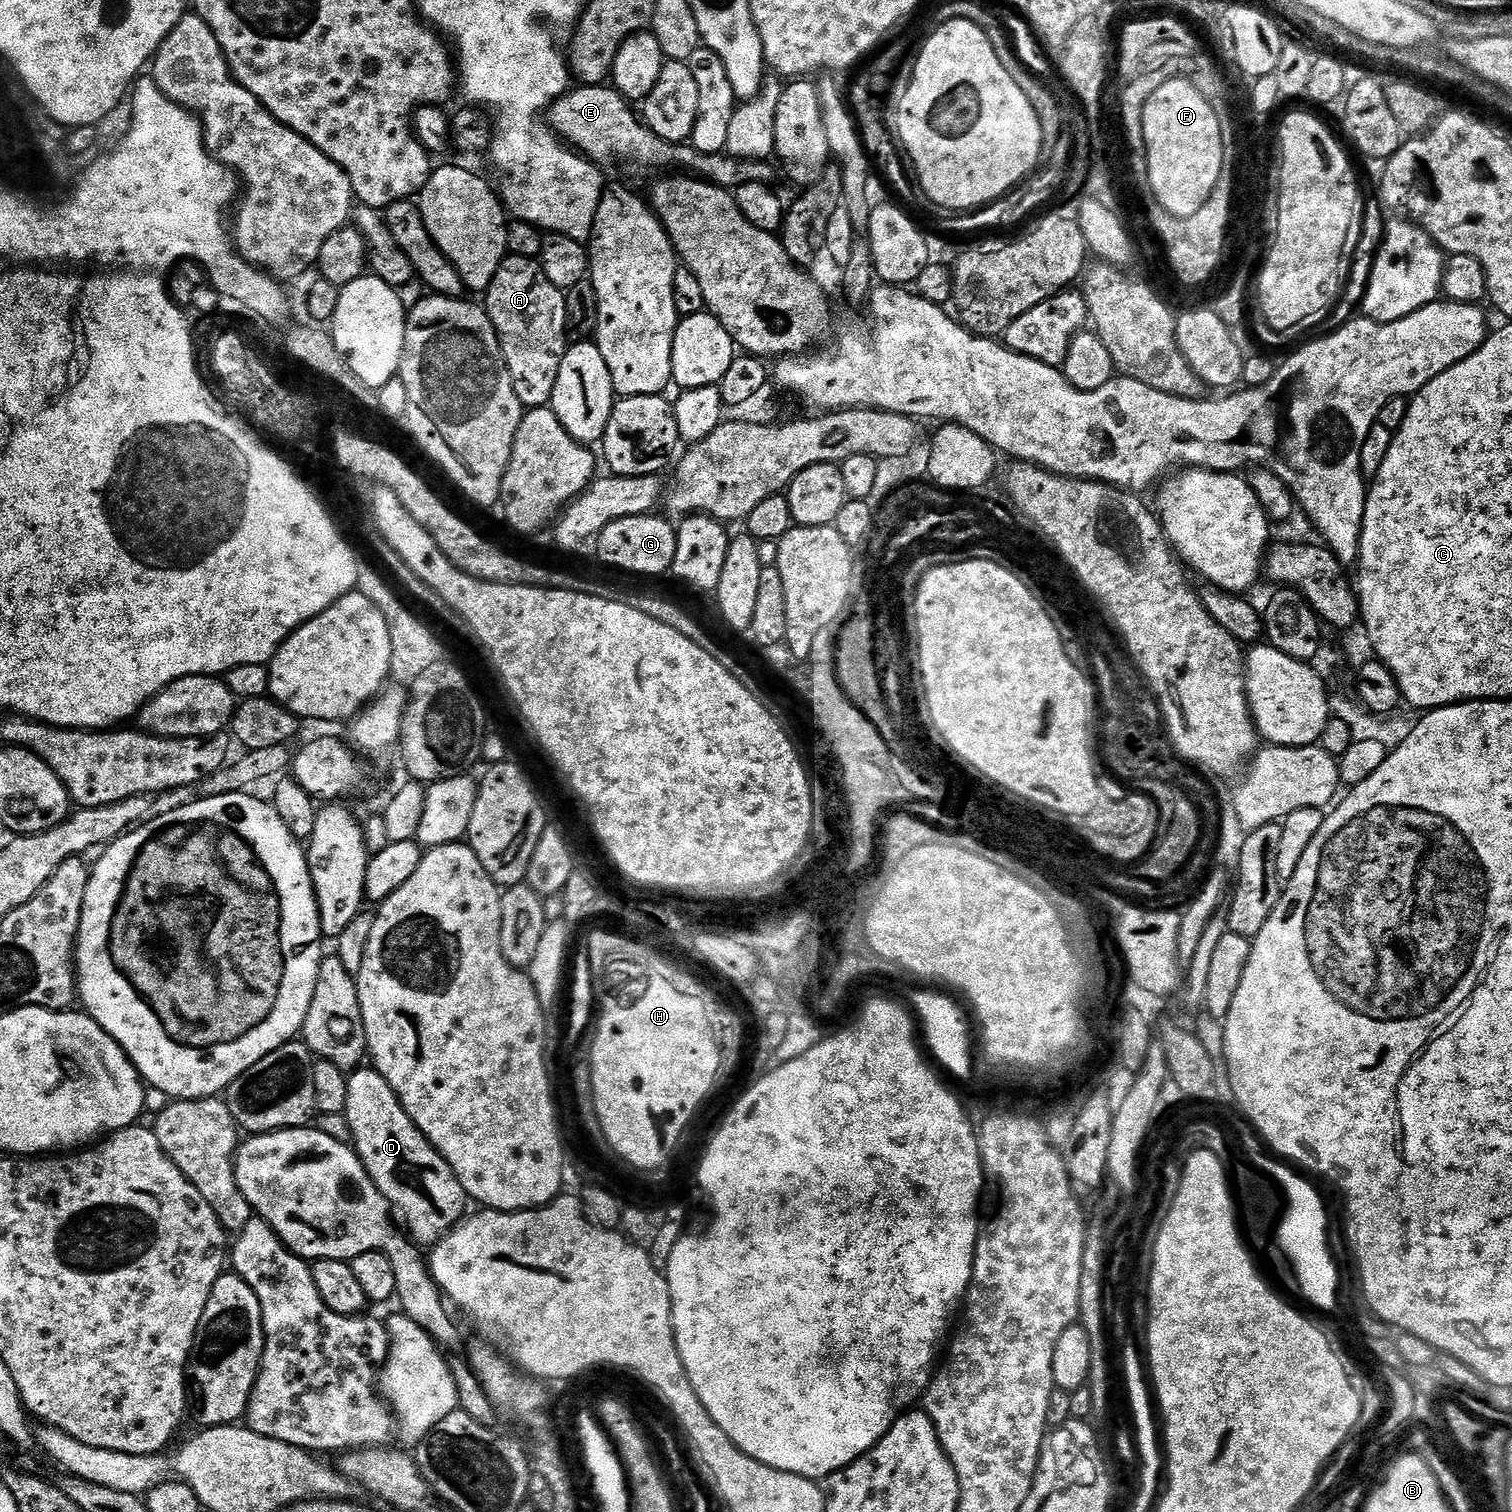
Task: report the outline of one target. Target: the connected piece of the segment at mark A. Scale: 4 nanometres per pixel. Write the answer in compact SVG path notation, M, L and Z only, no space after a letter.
M509 255L500 264L486 293L486 311L490 322L500 337L500 349L510 370L510 382L514 382L514 394L524 403L525 409L547 408L554 394L554 382L558 382L558 370L565 352L570 347L566 334L566 302L564 292L540 269L539 263L530 258Z

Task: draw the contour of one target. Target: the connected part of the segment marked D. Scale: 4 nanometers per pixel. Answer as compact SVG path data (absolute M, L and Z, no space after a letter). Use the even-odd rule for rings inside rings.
M361 1066L349 1075L348 1097L346 1098L345 1118L348 1120L348 1134L351 1147L356 1150L356 1157L362 1162L366 1174L382 1190L382 1194L387 1198L389 1205L394 1209L395 1215L404 1219L404 1224L408 1227L407 1235L411 1237L417 1245L431 1246L451 1232L461 1220L465 1219L470 1201L462 1182L454 1174L454 1170L434 1150L434 1146L414 1126L410 1114L398 1102L398 1094L390 1090L390 1082L378 1074L378 1070L371 1066Z

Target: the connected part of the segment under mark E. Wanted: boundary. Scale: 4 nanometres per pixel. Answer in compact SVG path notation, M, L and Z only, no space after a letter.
M606 84L579 85L561 95L547 109L546 122L567 145L602 168L626 164L642 170L664 170L675 164L678 167L675 169L729 190L750 182L766 185L776 182L777 169L769 161L734 159L725 153L706 155L687 143L674 145L653 134L632 108L633 105L615 87Z

